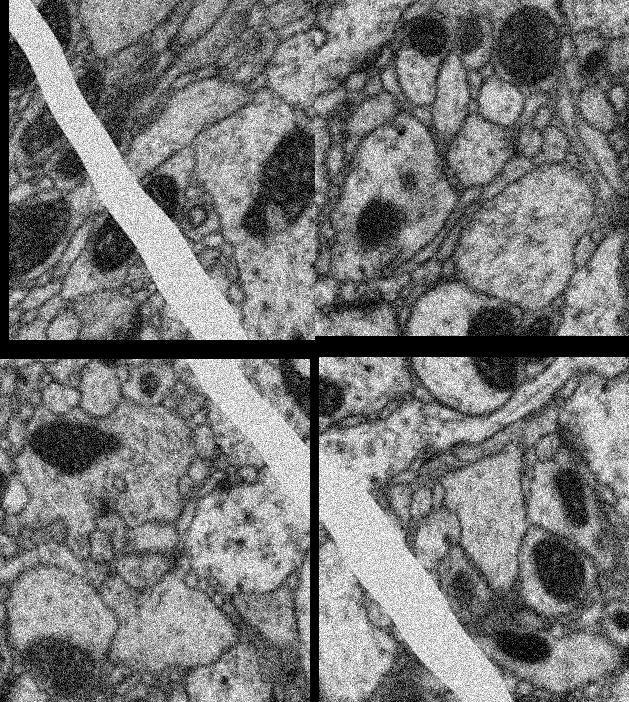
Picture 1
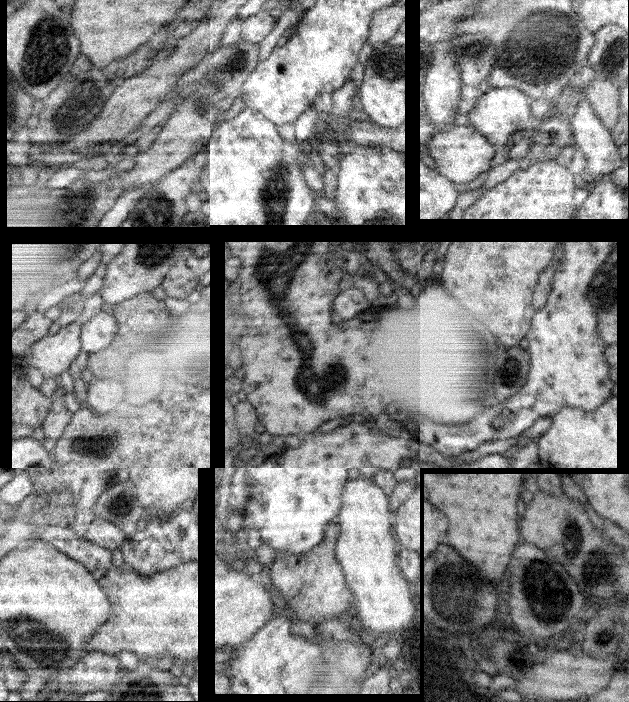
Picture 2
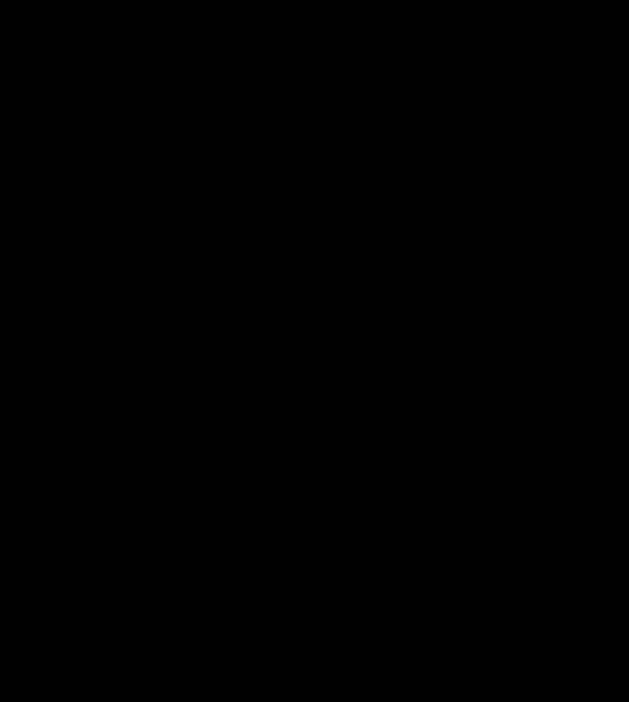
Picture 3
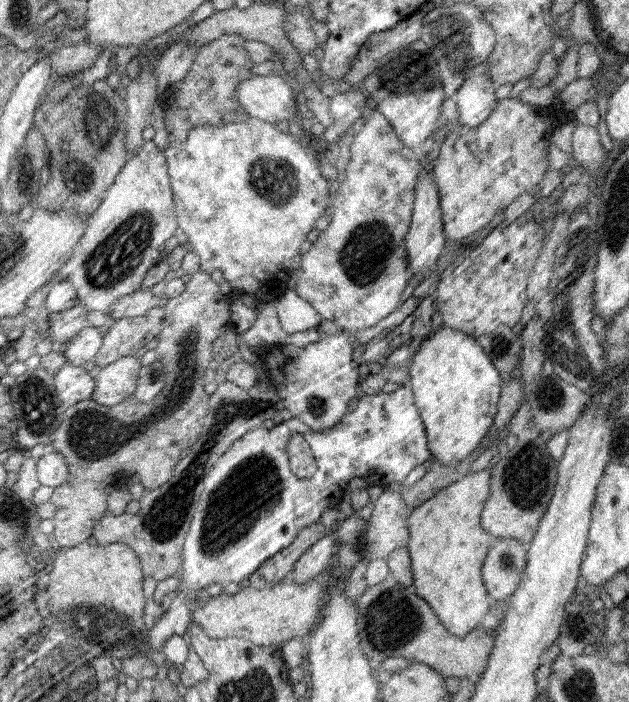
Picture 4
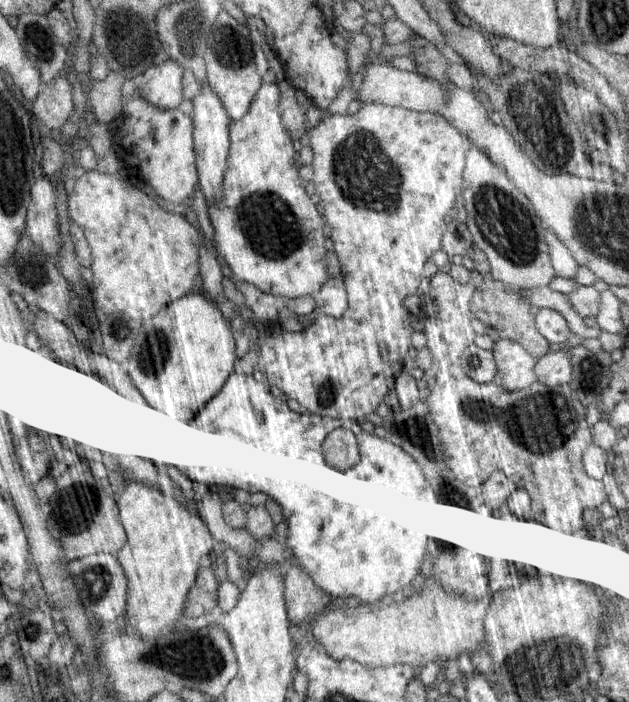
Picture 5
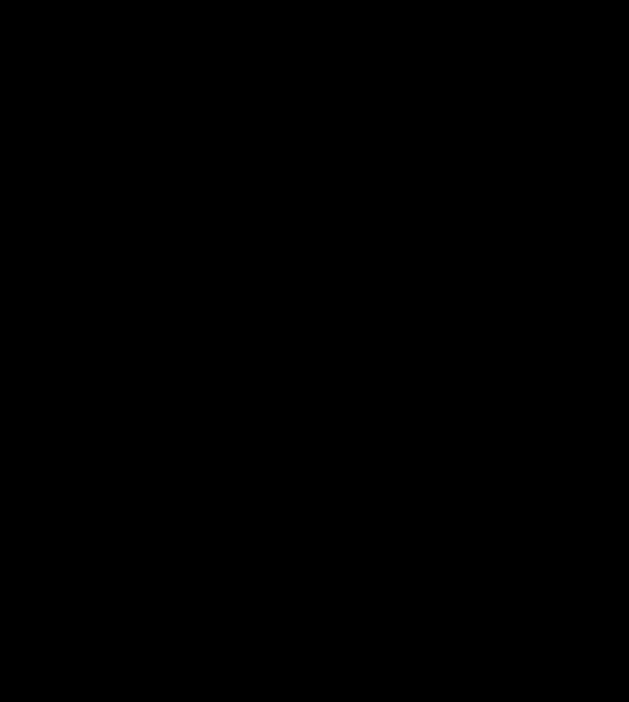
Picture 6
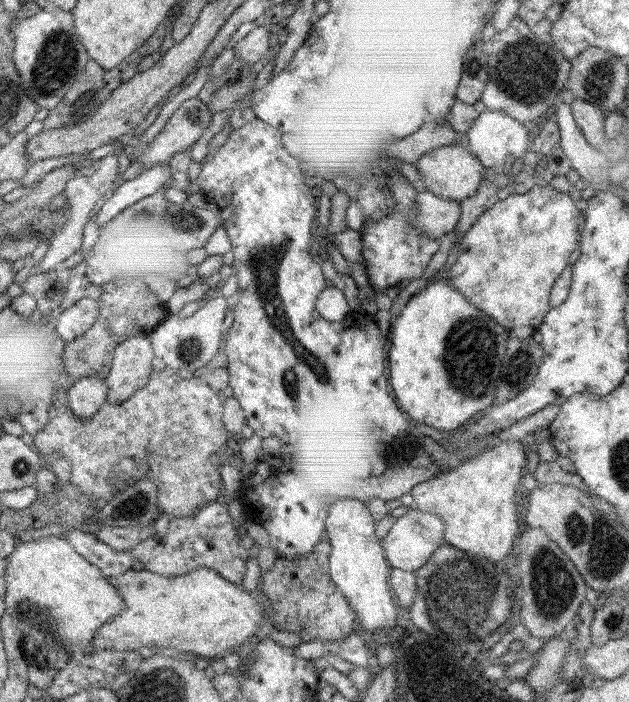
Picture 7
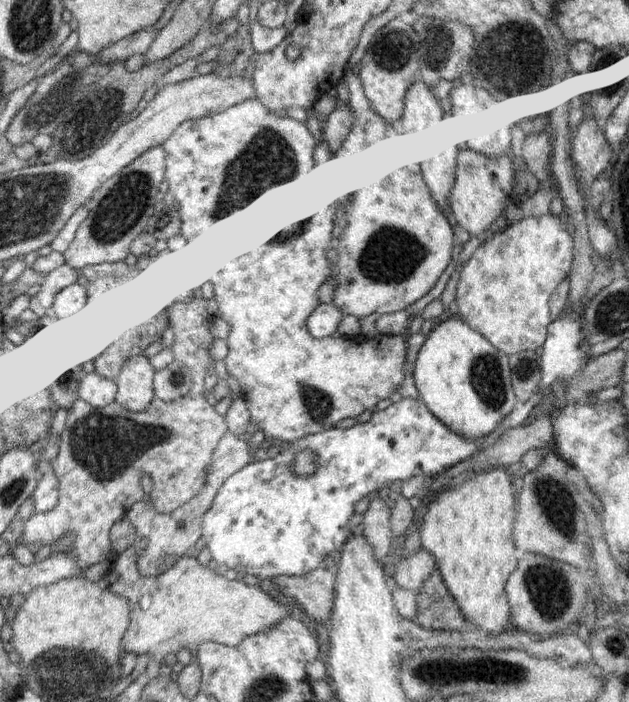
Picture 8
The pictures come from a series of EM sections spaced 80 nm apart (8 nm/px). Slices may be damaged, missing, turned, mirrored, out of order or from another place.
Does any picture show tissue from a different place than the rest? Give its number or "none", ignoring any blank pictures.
none

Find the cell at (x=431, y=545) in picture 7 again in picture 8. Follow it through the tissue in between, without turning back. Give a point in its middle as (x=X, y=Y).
(x=412, y=571)

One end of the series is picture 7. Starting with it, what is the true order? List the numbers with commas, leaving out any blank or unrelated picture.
7, 2, 1, 8, 5, 4

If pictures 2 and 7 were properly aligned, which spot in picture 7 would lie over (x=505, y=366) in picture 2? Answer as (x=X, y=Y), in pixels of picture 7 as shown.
(x=514, y=360)

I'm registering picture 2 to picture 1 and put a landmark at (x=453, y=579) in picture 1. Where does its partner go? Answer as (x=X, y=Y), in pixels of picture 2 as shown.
(x=434, y=575)

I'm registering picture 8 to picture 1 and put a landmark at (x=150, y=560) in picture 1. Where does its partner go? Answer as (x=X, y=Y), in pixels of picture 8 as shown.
(x=171, y=548)

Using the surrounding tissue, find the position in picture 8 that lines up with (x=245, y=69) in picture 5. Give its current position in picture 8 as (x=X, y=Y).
(x=375, y=72)

